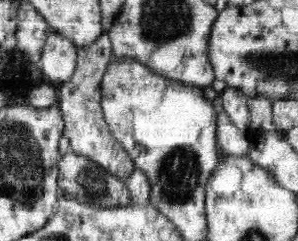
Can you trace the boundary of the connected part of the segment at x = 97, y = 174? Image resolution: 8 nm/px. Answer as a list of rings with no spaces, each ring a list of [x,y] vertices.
[[[69,150],[57,161],[58,185],[65,199],[77,199],[94,208],[110,208],[113,205],[131,204],[130,192],[123,179],[111,175],[107,170],[85,157]]]

